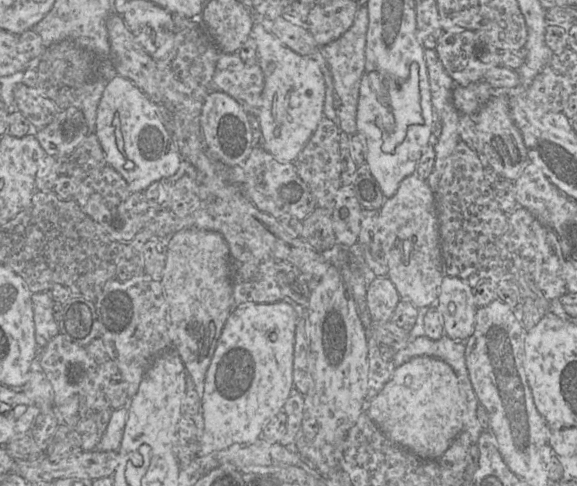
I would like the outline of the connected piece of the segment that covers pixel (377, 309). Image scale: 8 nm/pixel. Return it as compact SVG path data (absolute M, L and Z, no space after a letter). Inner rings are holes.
M375 277L367 287L367 308L372 322L391 321L400 300L395 286L388 277Z

